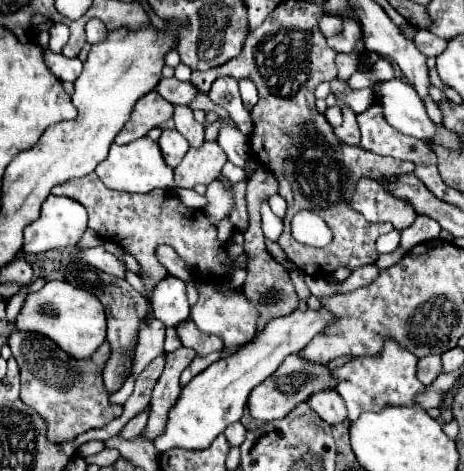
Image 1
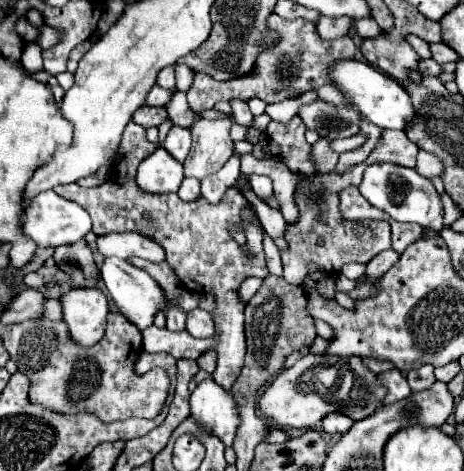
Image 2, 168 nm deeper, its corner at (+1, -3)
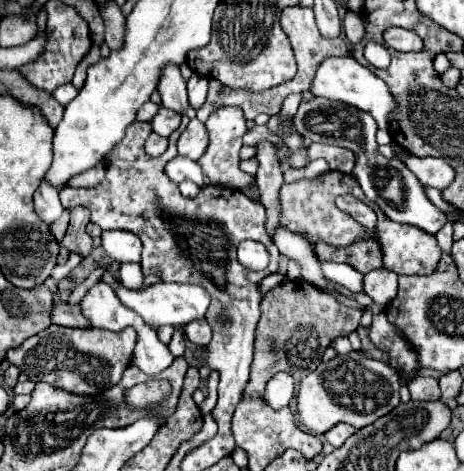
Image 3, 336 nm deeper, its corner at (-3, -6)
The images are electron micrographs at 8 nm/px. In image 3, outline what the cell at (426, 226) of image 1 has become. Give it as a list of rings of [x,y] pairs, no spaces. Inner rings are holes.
[[[385,267],[375,269],[365,275],[365,293],[379,305],[387,305],[397,295],[399,275],[387,271]]]

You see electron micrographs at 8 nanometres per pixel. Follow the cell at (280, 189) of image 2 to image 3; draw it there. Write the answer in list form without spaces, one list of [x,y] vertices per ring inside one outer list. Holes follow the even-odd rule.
[[[329,261],[329,263],[321,263],[321,269],[327,279],[343,285],[351,293],[363,293],[363,275],[355,271],[351,265]]]

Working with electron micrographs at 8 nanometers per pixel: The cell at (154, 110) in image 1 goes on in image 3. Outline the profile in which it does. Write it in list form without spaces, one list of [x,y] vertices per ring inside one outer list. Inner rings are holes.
[[[161,107],[159,113],[153,117],[151,125],[153,125],[153,131],[155,131],[157,135],[169,137],[169,135],[181,125],[181,115],[175,113],[175,111],[171,111],[171,109]]]

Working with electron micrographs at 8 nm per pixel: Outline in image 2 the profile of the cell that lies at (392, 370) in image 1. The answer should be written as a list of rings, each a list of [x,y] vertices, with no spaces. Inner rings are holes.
[[[387,370],[387,372],[381,372],[381,374],[377,374],[379,376],[379,382],[383,384],[383,388],[385,388],[385,398],[381,400],[381,404],[393,404],[393,402],[399,402],[399,400],[403,400],[403,398],[407,398],[413,390],[409,388],[409,384],[407,384],[407,378],[405,378],[405,374],[401,372],[401,370]]]

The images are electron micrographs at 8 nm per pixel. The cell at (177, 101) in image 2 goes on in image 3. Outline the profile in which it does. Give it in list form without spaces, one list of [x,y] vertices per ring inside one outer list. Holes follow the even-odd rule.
[[[167,65],[163,69],[163,75],[159,77],[159,87],[157,87],[159,95],[161,95],[161,101],[163,101],[163,107],[171,109],[171,111],[177,111],[181,113],[183,109],[189,107],[189,101],[187,101],[187,89],[185,89],[185,81],[179,73],[179,67],[175,65]]]

